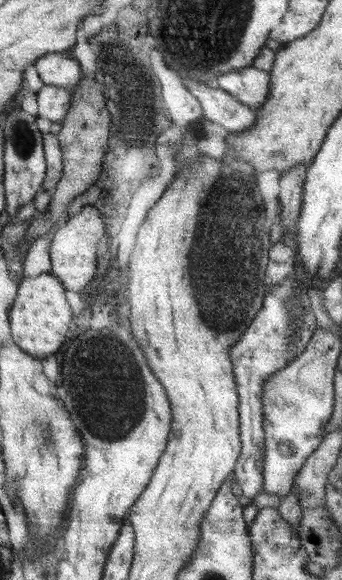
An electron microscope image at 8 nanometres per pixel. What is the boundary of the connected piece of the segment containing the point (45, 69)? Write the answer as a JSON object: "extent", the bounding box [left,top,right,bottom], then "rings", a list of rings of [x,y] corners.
{"extent":[36,53,84,91],"rings":[[[48,53],[36,63],[36,67],[46,85],[68,87],[72,91],[76,91],[84,77],[84,67],[78,59],[72,57],[72,53]]]}

